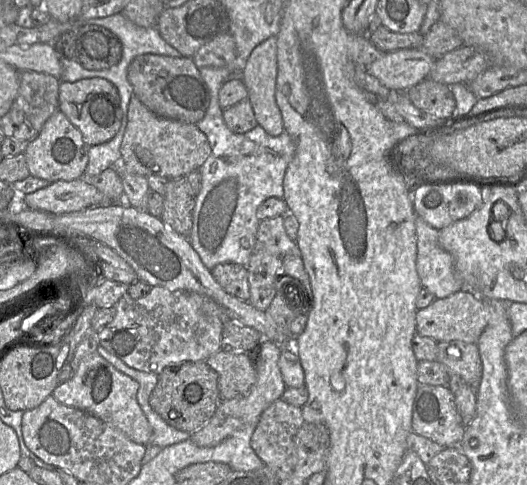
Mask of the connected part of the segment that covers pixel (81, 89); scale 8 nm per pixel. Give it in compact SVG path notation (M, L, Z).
M86 78L76 82L61 81L59 109L81 132L83 141L88 146L111 140L121 126L122 111L118 89L104 78Z

